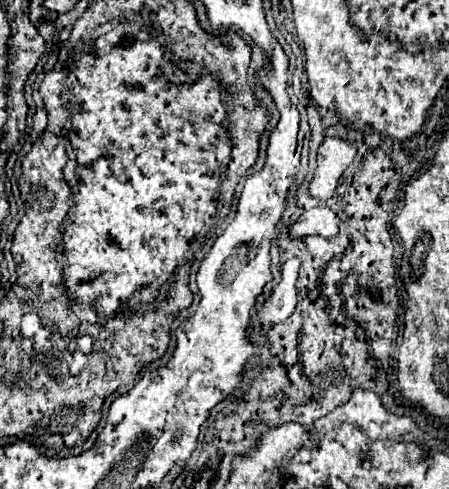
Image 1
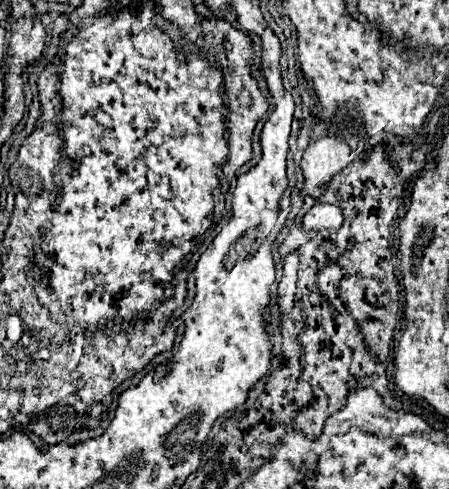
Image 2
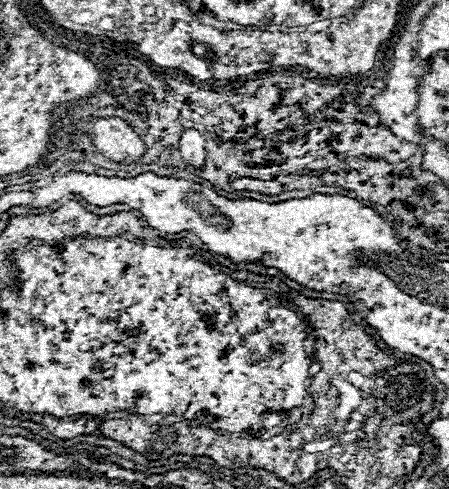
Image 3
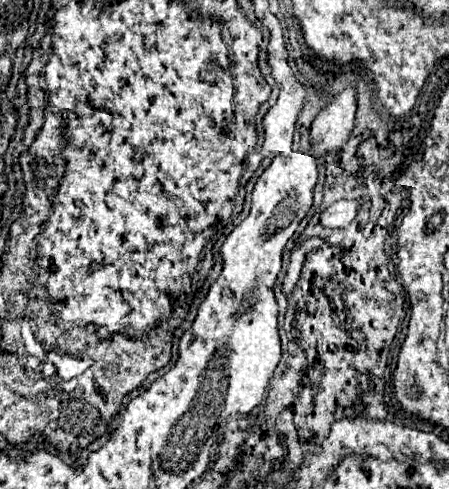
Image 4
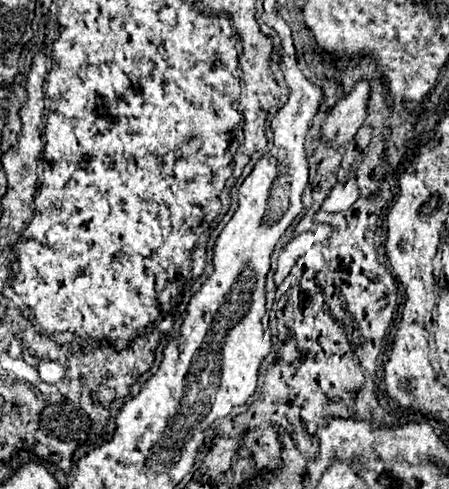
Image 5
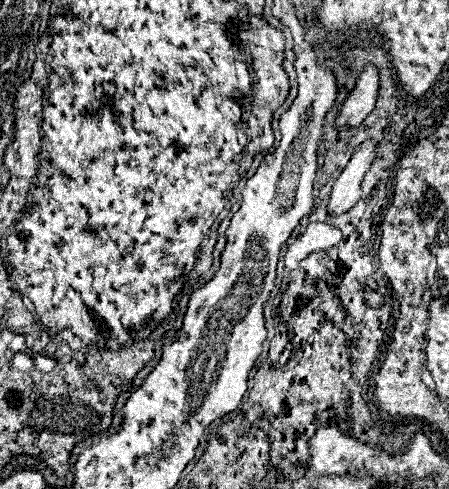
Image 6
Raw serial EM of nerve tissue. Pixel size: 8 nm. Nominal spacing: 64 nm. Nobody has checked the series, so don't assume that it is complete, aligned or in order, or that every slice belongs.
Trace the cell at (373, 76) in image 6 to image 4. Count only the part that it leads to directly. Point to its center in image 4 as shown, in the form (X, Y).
(332, 126)

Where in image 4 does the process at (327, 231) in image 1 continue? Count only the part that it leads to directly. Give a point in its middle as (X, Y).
(340, 215)

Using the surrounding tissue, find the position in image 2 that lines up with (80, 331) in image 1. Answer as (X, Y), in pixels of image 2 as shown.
(72, 331)

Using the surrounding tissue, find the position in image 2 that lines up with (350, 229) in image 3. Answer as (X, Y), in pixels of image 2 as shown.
(240, 365)

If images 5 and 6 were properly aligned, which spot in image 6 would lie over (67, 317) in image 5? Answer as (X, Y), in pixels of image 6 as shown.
(72, 309)

